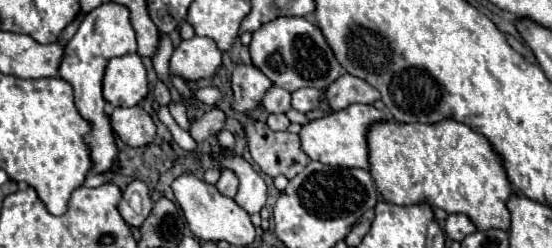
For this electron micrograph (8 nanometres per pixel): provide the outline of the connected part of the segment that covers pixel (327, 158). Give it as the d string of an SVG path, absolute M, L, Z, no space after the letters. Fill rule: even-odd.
M349 105L347 109L333 111L325 117L313 119L305 123L299 131L301 137L301 149L319 163L325 165L339 165L339 167L361 167L369 169L369 157L367 157L367 141L365 133L371 123L385 119L387 115L383 111L377 111L373 105Z

